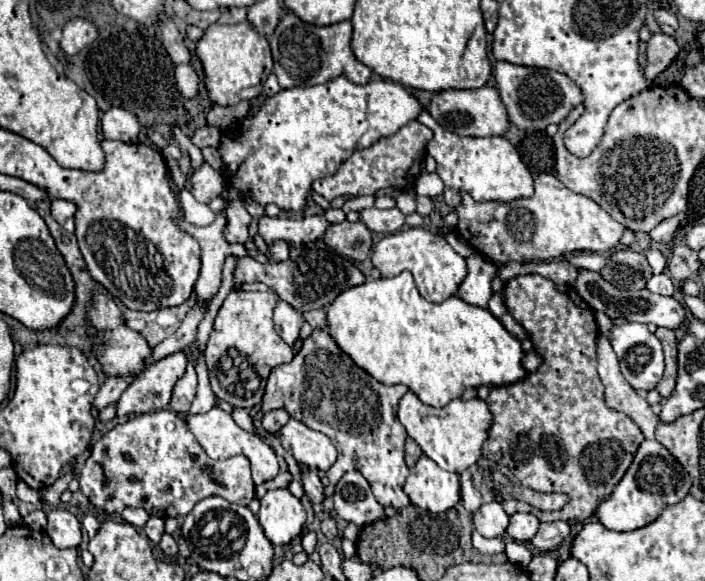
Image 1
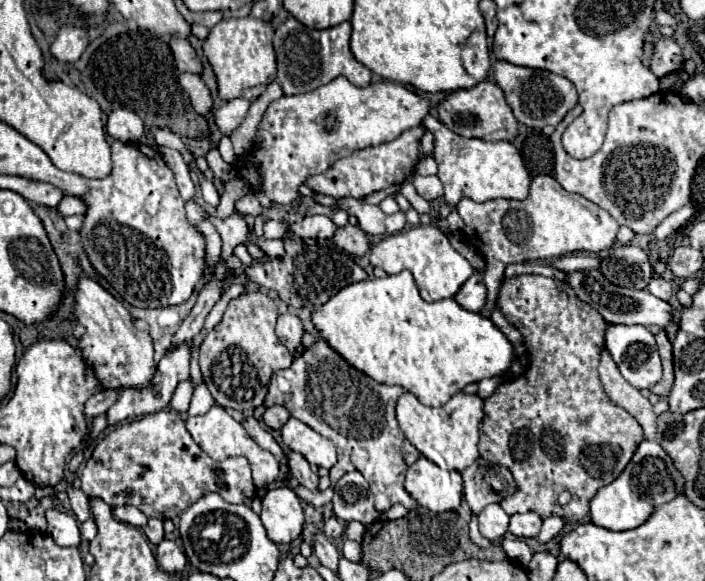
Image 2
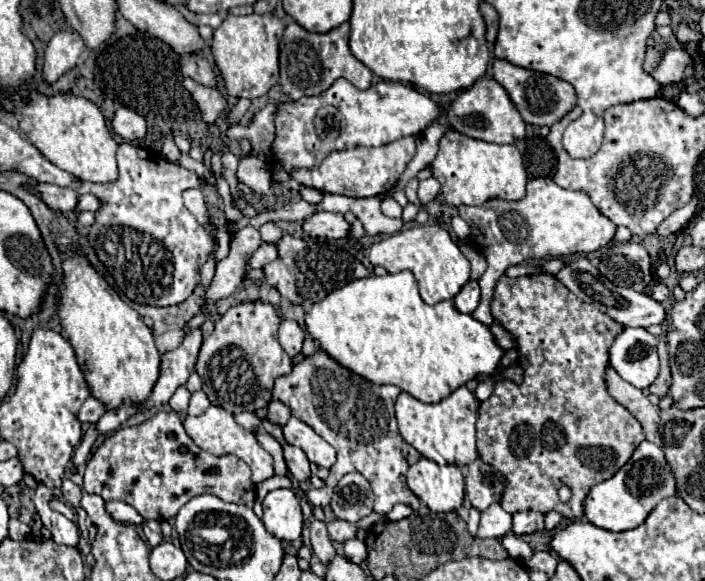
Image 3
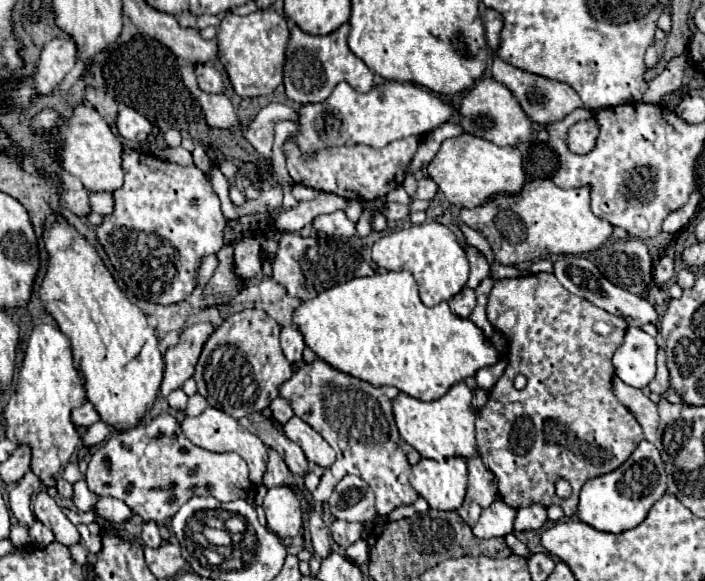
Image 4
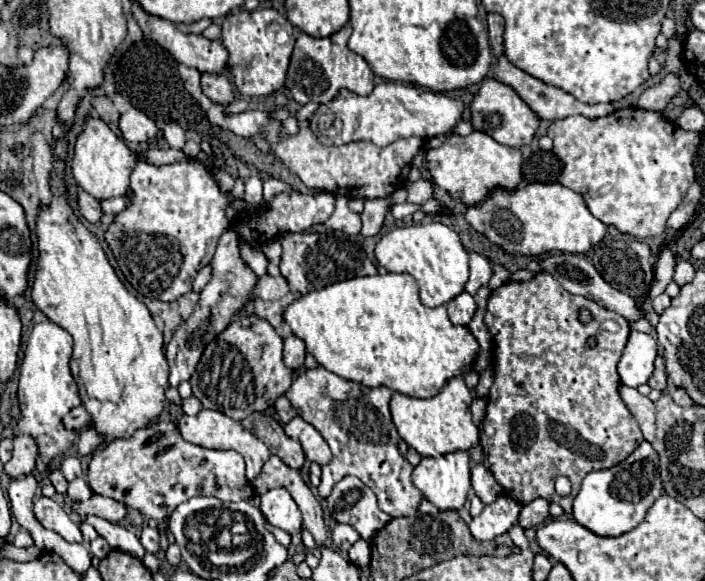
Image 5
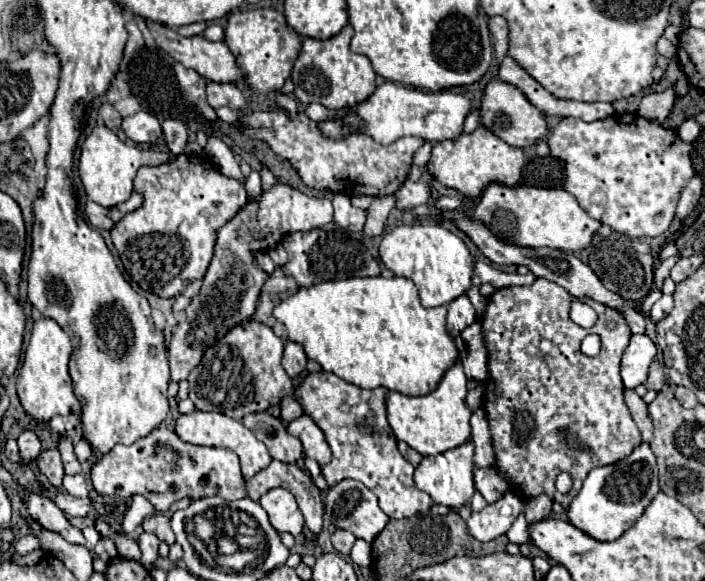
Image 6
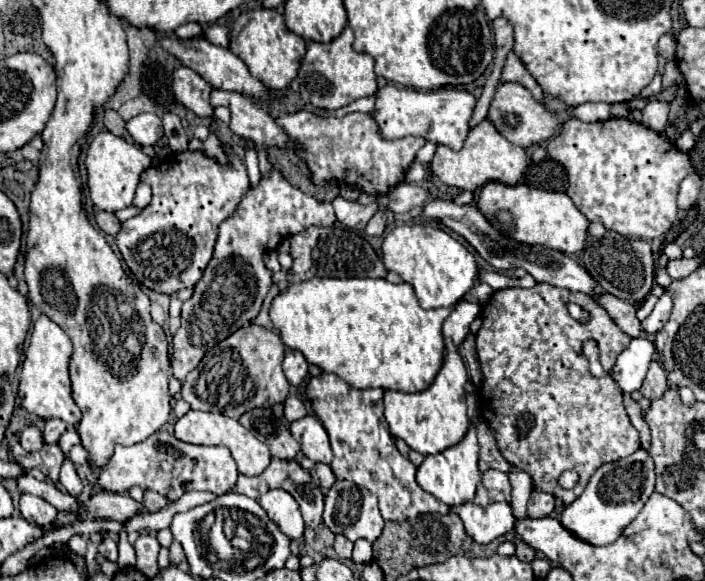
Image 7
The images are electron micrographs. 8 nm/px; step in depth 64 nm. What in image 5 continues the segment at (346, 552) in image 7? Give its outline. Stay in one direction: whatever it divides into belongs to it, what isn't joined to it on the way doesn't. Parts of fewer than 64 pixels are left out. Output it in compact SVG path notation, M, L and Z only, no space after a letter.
M336 524L336 528L332 530L332 542L334 542L334 546L336 546L338 550L342 550L342 552L348 552L350 546L352 546L358 538L360 538L358 532L356 532L352 526L348 526L348 524Z

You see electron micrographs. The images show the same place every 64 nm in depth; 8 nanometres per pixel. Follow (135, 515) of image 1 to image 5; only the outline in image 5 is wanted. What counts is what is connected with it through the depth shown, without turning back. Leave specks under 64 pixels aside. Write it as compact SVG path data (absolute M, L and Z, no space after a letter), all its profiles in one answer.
M94 494L90 500L84 500L84 502L74 502L72 500L70 508L76 514L80 514L82 518L94 514L94 516L100 516L108 522L118 522L126 514L126 508L120 502L116 502L112 498L106 498L106 496L98 496L98 494Z

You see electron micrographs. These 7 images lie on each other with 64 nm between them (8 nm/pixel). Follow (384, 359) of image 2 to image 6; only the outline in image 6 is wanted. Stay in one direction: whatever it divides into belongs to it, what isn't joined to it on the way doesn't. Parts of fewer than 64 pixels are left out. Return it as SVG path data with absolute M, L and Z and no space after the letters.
M376 276L376 278L346 278L346 280L328 280L328 282L320 282L320 284L314 284L310 288L298 288L298 292L294 292L292 296L280 300L274 308L274 318L278 322L282 322L286 326L286 332L288 332L288 340L290 342L296 342L304 348L306 356L314 362L318 362L322 366L322 370L326 372L332 372L336 376L340 376L342 380L354 384L354 386L360 386L360 388L386 388L386 390L396 390L396 392L402 392L402 394L408 394L408 396L422 396L422 394L428 394L436 388L436 384L440 382L442 374L458 360L458 350L454 346L454 338L448 334L446 330L446 312L448 308L446 306L438 306L438 308L424 308L420 304L420 298L418 298L418 292L416 292L416 286L412 284L412 280L408 278L382 278L382 276Z

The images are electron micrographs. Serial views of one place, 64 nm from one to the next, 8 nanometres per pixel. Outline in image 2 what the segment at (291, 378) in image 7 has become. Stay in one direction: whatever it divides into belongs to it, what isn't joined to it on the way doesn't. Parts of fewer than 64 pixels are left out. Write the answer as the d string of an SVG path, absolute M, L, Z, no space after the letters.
M282 314L278 316L278 326L276 326L276 336L280 338L280 342L294 352L304 336L304 326L300 322L300 318L296 314Z

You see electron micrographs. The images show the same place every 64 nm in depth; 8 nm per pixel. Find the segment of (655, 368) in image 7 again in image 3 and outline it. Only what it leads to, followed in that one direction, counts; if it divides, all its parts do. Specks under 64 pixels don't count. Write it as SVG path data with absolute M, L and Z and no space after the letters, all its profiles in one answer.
M658 340L658 356L660 356L660 374L650 384L650 392L656 396L666 396L670 388L670 366L668 366L668 348L664 340Z

